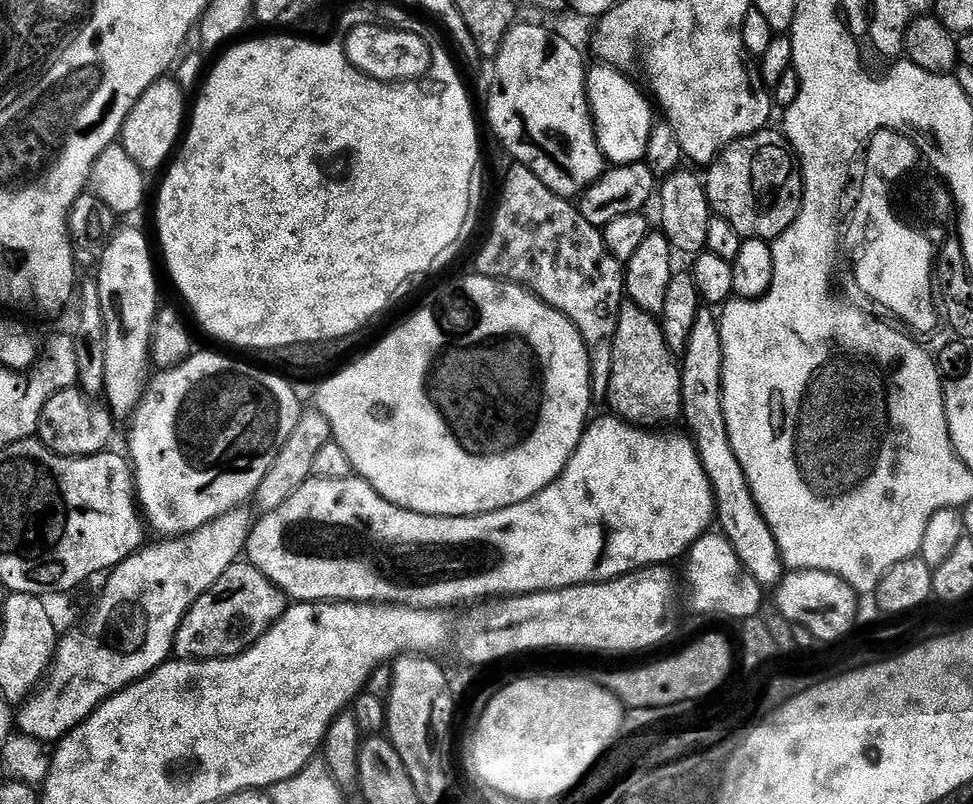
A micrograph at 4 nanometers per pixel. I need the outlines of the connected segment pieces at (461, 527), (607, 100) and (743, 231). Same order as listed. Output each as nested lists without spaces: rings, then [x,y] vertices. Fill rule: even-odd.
[[[607,414],[608,416],[597,415],[595,419],[589,423],[585,428],[582,438],[578,442],[578,446],[574,450],[574,454],[568,460],[568,465],[560,471],[560,477],[555,480],[550,486],[546,486],[536,496],[531,496],[528,500],[518,502],[514,506],[506,506],[505,508],[499,508],[493,512],[484,512],[480,516],[427,516],[426,514],[418,514],[417,512],[411,512],[405,508],[399,508],[394,506],[390,502],[386,502],[386,498],[382,498],[377,492],[364,480],[361,480],[359,476],[353,474],[342,478],[341,480],[322,480],[319,478],[309,478],[306,483],[302,485],[294,494],[290,494],[290,498],[286,498],[286,502],[282,502],[282,506],[278,506],[272,512],[263,513],[253,523],[252,533],[248,535],[248,547],[246,549],[247,563],[254,565],[258,570],[262,570],[262,574],[266,574],[266,578],[270,578],[276,583],[279,588],[282,589],[284,595],[291,598],[296,602],[351,602],[354,604],[398,604],[402,608],[439,608],[441,610],[451,609],[451,604],[460,604],[463,600],[480,600],[483,596],[498,596],[496,598],[515,598],[517,596],[531,596],[537,592],[554,592],[562,588],[572,588],[575,584],[594,584],[597,582],[603,582],[606,580],[616,580],[619,576],[629,576],[632,572],[638,572],[642,568],[649,566],[668,566],[676,560],[685,555],[688,549],[705,535],[713,527],[714,517],[716,513],[716,500],[712,493],[711,482],[708,481],[706,476],[706,470],[703,469],[702,462],[700,461],[699,454],[696,451],[696,446],[693,441],[689,439],[687,435],[684,436],[655,436],[652,432],[643,432],[643,427],[637,426],[635,423],[622,420],[615,414]],[[444,580],[444,584],[448,588],[432,588],[435,584],[440,584]]]
[[[597,63],[595,67],[589,67],[586,72],[588,105],[592,111],[592,121],[596,123],[596,140],[604,159],[609,165],[637,165],[644,160],[650,142],[654,123],[653,101],[647,95],[644,97],[619,68],[611,68],[609,64],[602,63]]]
[[[779,131],[755,132],[725,148],[707,169],[704,189],[713,213],[738,230],[741,241],[777,240],[798,218],[804,197],[800,165]]]

